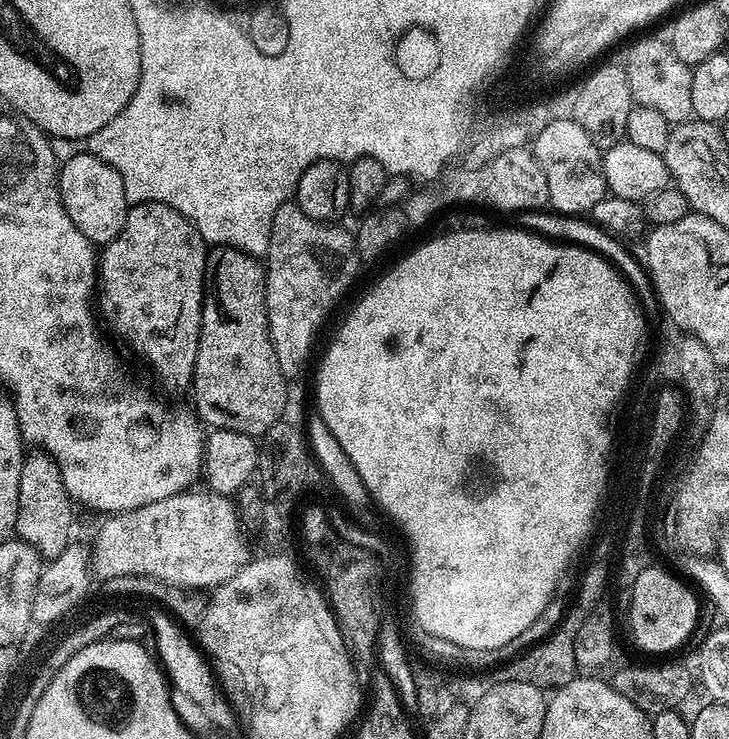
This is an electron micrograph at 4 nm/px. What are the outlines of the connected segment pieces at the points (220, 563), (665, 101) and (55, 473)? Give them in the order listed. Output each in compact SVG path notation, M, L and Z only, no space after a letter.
M185 490L129 512L109 515L105 519L108 521L96 532L96 545L90 548L90 563L95 575L105 581L115 576L139 576L189 590L211 590L234 578L250 559L249 545L239 533L235 503L217 492L196 491Z
M648 36L640 40L628 52L628 60L623 61L626 78L630 78L630 94L633 101L642 106L650 106L658 110L658 114L666 117L666 122L673 126L693 119L690 102L690 82L692 68L678 62L678 54L674 54L667 39Z
M41 448L25 453L19 482L18 518L15 535L34 546L43 559L49 560L62 554L71 543L72 537L71 497L65 490L61 471L51 455Z

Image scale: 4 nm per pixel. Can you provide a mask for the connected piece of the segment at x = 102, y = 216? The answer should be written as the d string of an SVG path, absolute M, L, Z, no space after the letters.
M90 151L76 152L68 161L58 168L60 201L64 204L66 214L70 214L70 222L82 230L82 234L94 246L109 244L122 230L126 222L126 214L130 207L126 198L126 186L122 186L122 174L114 170L102 158Z

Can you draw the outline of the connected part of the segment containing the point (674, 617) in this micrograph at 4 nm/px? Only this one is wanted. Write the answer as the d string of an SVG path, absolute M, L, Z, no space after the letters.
M660 566L648 567L640 574L634 582L633 594L630 598L626 628L632 631L632 640L644 652L672 652L680 648L692 636L696 628L696 619L700 616L700 604L696 596L679 580L681 577L675 571L667 572Z

